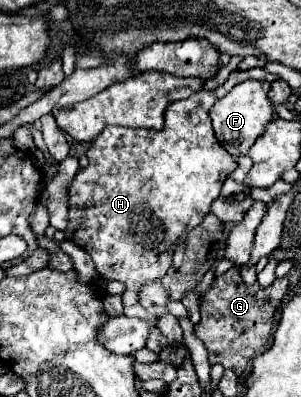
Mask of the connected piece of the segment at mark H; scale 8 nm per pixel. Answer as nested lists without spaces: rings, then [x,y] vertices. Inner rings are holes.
[[[200,90],[186,100],[168,104],[164,112],[166,122],[160,132],[150,132],[146,128],[106,126],[86,150],[88,166],[74,176],[68,188],[68,228],[72,232],[66,232],[66,240],[84,248],[104,278],[120,280],[126,286],[122,294],[126,316],[156,322],[156,318],[152,318],[138,302],[142,286],[166,274],[172,264],[172,250],[176,248],[176,242],[180,242],[188,230],[202,222],[210,210],[210,204],[218,198],[226,176],[236,168],[236,160],[232,160],[232,156],[216,142],[210,124],[208,110],[216,100],[218,98],[212,90]]]

